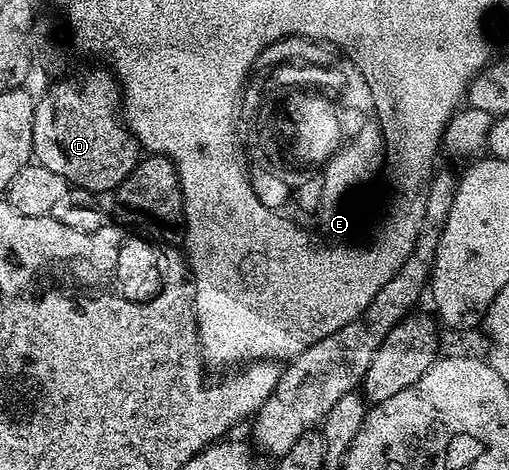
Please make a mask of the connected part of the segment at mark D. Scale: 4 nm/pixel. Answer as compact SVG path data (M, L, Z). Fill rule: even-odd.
M100 67L90 69L81 80L57 79L48 88L46 95L36 100L32 154L35 163L46 166L46 170L54 170L61 181L97 194L105 194L111 193L131 174L136 163L142 159L142 149L124 123L120 81L107 67Z

